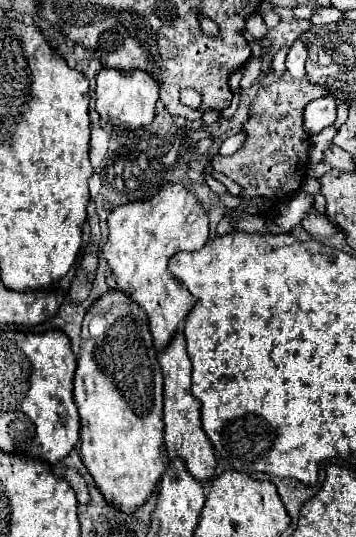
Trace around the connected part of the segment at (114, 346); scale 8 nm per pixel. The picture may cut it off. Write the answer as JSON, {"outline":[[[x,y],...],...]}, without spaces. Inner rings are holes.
{"outline":[[[109,290],[109,292],[105,292],[99,300],[95,300],[95,304],[85,314],[83,328],[81,328],[81,352],[79,352],[79,358],[77,358],[75,390],[73,390],[73,394],[75,394],[75,404],[79,408],[79,414],[81,414],[81,450],[79,452],[81,452],[83,464],[91,472],[97,488],[105,494],[105,498],[109,498],[109,502],[113,502],[119,510],[125,510],[125,512],[137,510],[151,496],[151,492],[155,488],[155,482],[161,478],[161,474],[165,472],[165,468],[169,464],[169,456],[167,456],[165,440],[163,440],[163,374],[161,374],[161,368],[159,368],[159,362],[157,362],[157,352],[155,352],[155,346],[153,346],[153,336],[149,332],[149,320],[147,320],[147,314],[123,290]],[[93,318],[103,318],[107,322],[105,330],[99,336],[91,336],[89,326],[91,326]]]}

